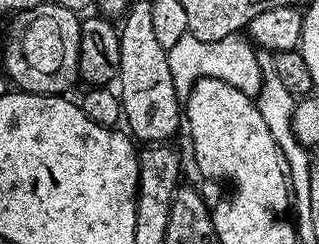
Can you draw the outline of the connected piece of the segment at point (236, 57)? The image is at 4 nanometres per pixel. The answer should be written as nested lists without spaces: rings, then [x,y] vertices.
[[[239,33],[226,36],[220,41],[199,40],[196,36],[185,34],[167,51],[168,66],[171,69],[173,86],[180,98],[190,94],[196,80],[204,78],[220,79],[232,84],[250,97],[257,97],[262,87],[262,69],[259,66],[255,47]]]

